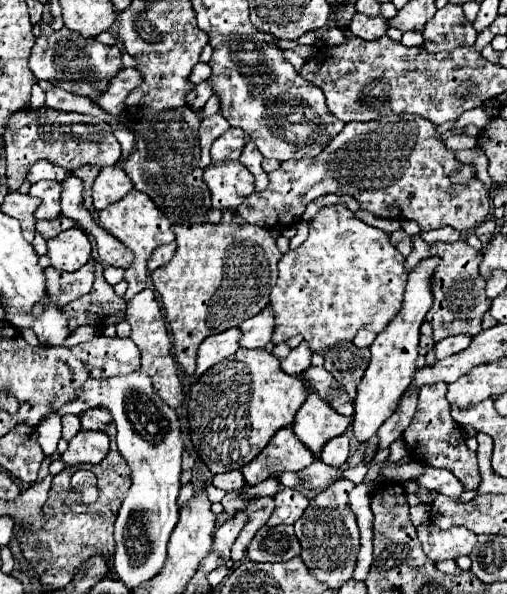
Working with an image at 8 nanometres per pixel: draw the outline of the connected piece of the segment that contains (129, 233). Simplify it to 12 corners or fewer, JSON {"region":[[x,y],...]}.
{"region":[[139,190],[101,210],[97,224],[133,252],[125,300],[145,288],[153,250],[175,240]]}

